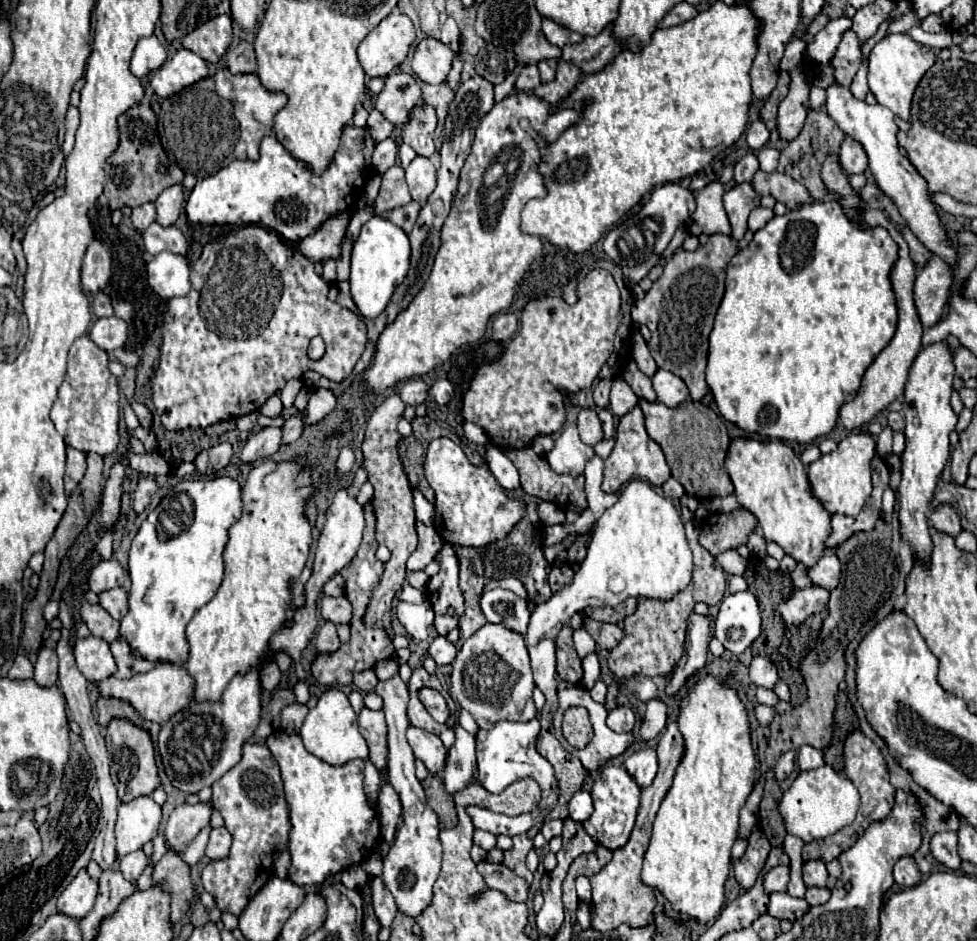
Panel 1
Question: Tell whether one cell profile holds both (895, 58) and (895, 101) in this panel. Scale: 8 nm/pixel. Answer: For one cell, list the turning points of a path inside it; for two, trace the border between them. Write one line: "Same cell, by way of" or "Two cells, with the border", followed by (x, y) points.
Same cell, by way of (887, 100)

